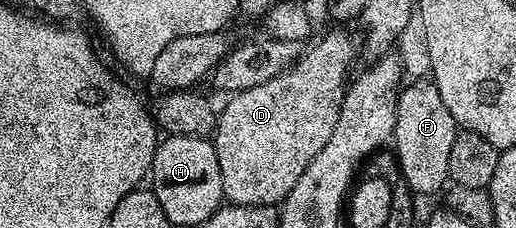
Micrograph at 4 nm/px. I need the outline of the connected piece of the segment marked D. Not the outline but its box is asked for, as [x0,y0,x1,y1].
[211,29,359,206]

